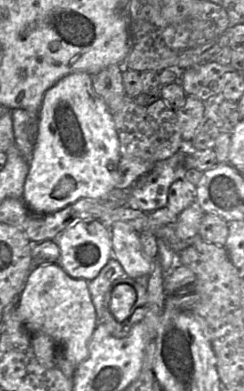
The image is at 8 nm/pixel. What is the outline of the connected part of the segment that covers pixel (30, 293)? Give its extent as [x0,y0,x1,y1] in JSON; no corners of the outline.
[17,263,97,368]

